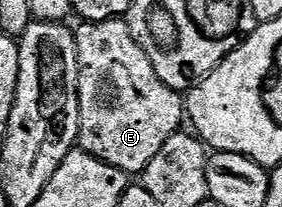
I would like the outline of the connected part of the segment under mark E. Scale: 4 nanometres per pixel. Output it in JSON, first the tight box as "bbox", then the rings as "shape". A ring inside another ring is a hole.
{"bbox":[77,18,184,173],"shape":[[[125,18],[105,19],[99,23],[81,24],[78,36],[78,100],[80,101],[80,125],[78,126],[77,146],[97,159],[103,159],[113,167],[127,173],[141,173],[146,166],[164,149],[164,141],[172,137],[184,123],[184,99],[173,91],[156,73],[148,53],[138,43],[130,31]]]}

